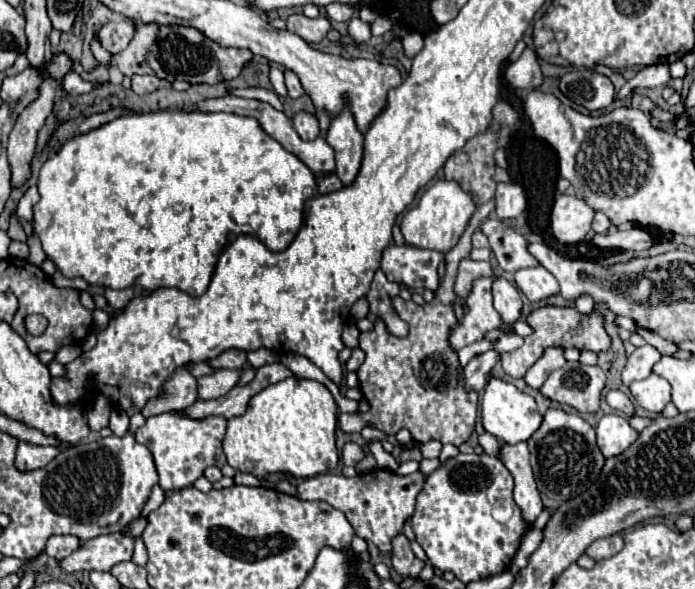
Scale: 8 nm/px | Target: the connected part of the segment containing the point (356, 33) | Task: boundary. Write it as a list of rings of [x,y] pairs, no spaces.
[[[354,16],[350,22],[348,22],[348,34],[358,42],[358,44],[364,44],[372,38],[372,32],[370,32],[370,24],[360,20],[358,16]]]

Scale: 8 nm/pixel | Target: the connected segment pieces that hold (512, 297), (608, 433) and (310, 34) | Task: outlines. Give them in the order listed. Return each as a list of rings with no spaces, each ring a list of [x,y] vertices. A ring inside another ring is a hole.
[[[494,276],[494,308],[500,312],[502,320],[512,324],[520,318],[520,310],[522,310],[522,300],[520,300],[520,292],[514,284],[510,284],[506,278],[502,276]]]
[[[616,414],[602,416],[602,420],[596,426],[596,434],[598,448],[604,458],[622,454],[638,438],[638,432],[628,424],[628,420]]]
[[[292,14],[288,18],[288,30],[304,38],[306,42],[320,42],[322,38],[326,38],[328,30],[332,30],[332,24],[324,16],[308,18],[304,14]]]

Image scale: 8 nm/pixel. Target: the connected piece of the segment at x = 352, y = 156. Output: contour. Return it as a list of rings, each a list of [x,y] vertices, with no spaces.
[[[344,104],[342,112],[332,118],[326,132],[326,142],[336,152],[336,176],[342,184],[350,184],[360,170],[364,134],[358,130],[348,104]]]

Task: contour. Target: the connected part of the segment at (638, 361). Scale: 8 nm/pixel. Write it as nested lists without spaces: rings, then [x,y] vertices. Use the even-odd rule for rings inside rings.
[[[642,346],[642,348],[636,348],[632,356],[628,356],[628,362],[624,366],[624,372],[622,372],[622,382],[628,386],[632,384],[634,380],[644,380],[646,376],[652,374],[652,366],[660,360],[660,352],[652,346]]]

